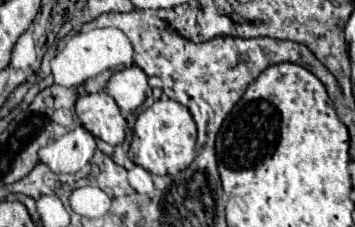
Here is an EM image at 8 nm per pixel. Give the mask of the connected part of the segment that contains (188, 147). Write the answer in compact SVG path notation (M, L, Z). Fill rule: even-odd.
M160 98L150 108L140 112L128 156L134 164L158 176L172 176L188 168L196 158L196 124L188 108L170 98Z

